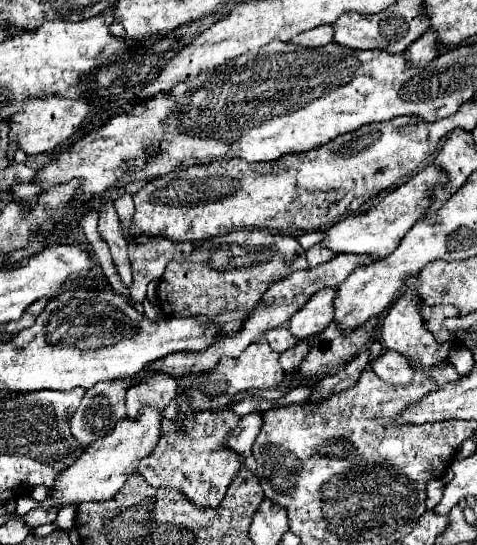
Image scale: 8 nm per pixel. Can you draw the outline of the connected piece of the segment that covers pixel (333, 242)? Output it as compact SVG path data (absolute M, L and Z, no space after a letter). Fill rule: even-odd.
M429 165L415 173L407 183L399 185L395 191L391 191L377 207L363 215L351 215L339 223L335 223L331 229L327 229L327 239L323 241L325 247L331 251L341 253L359 253L359 255L375 255L377 259L387 257L387 253L395 251L395 247L401 243L403 235L411 229L415 221L423 217L423 213L429 209L433 197L431 191L439 185L447 183L447 173L439 169L437 165Z

